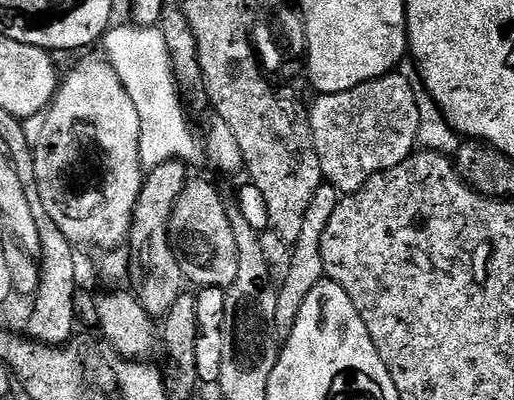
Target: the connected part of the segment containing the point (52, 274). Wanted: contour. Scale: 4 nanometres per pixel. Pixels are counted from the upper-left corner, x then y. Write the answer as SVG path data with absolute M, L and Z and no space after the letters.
M41 198L28 201L31 206L32 217L35 218L36 229L40 234L41 249L38 252L40 268L39 289L34 296L32 316L29 317L25 334L38 343L48 344L50 347L65 346L71 342L75 334L76 325L76 279L78 277L78 263L76 261L75 246L68 241L61 232L56 221L49 216Z

